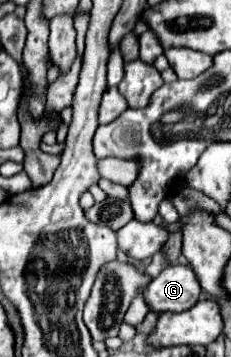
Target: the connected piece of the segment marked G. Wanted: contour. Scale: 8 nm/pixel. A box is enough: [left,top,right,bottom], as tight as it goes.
[143,265,201,313]

